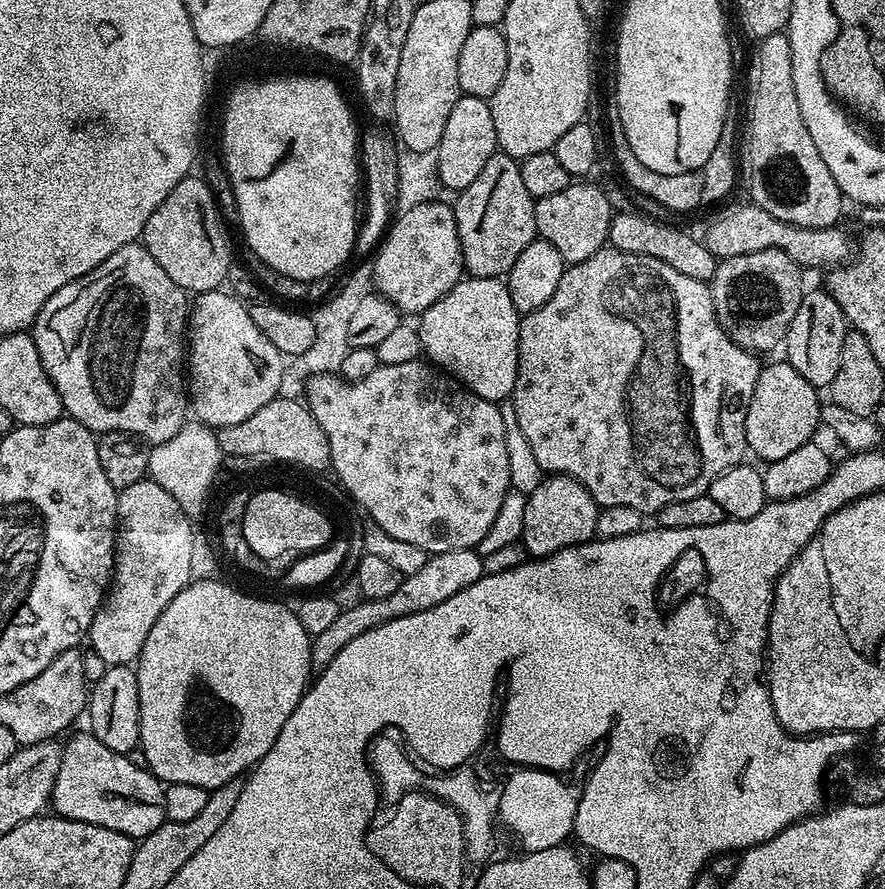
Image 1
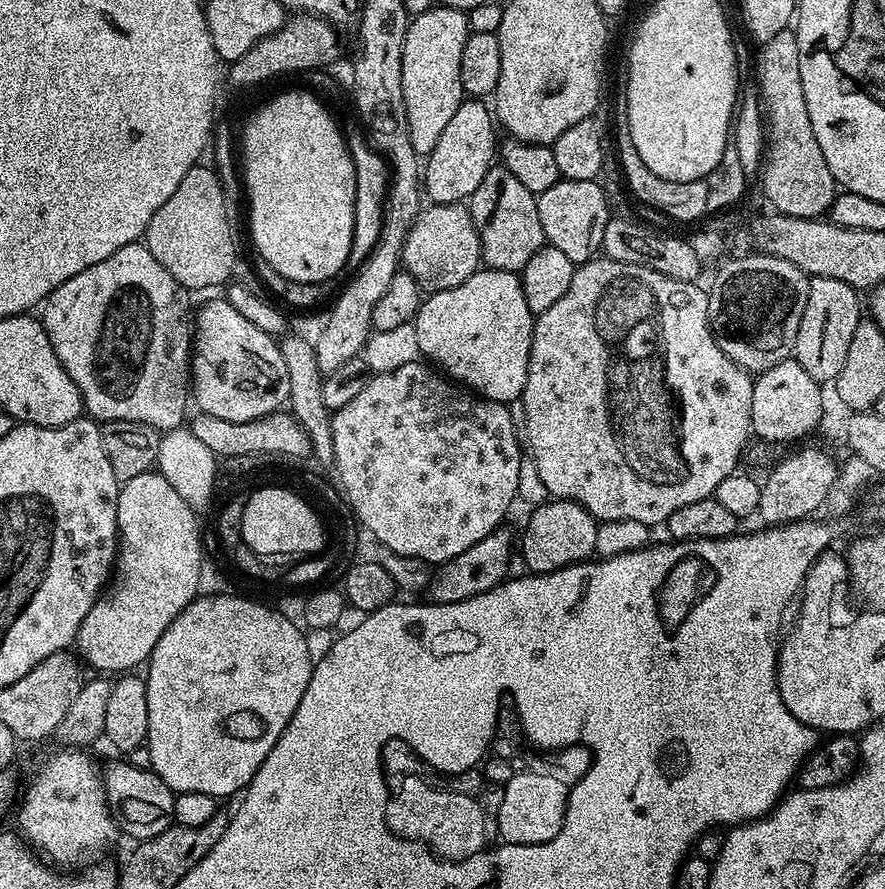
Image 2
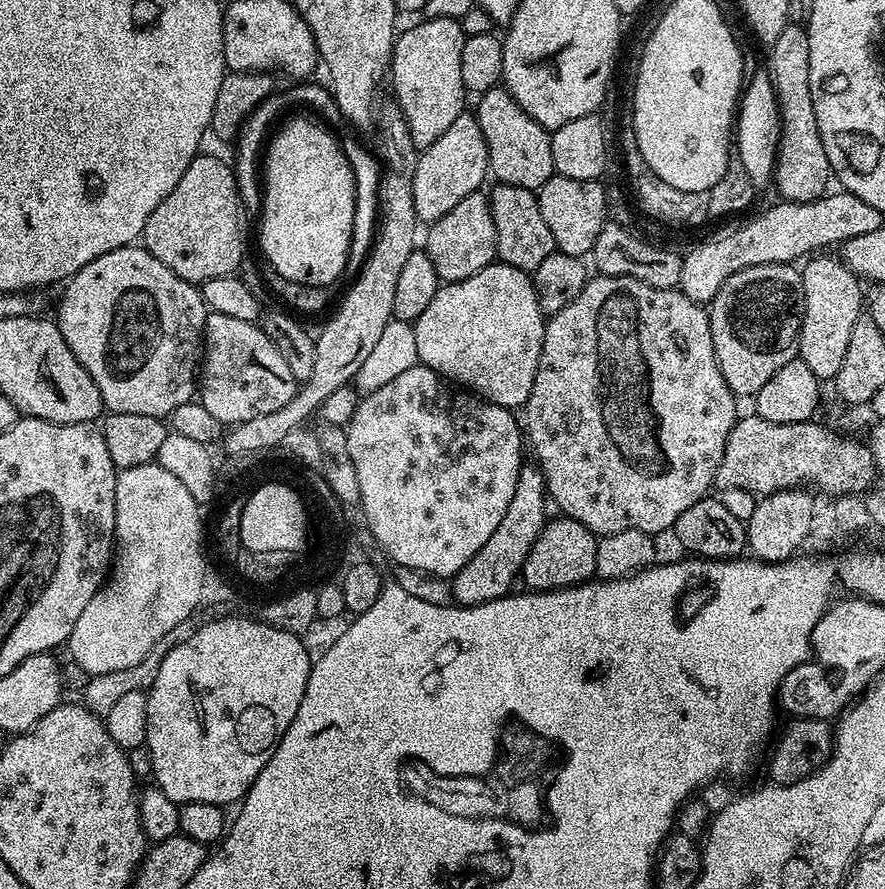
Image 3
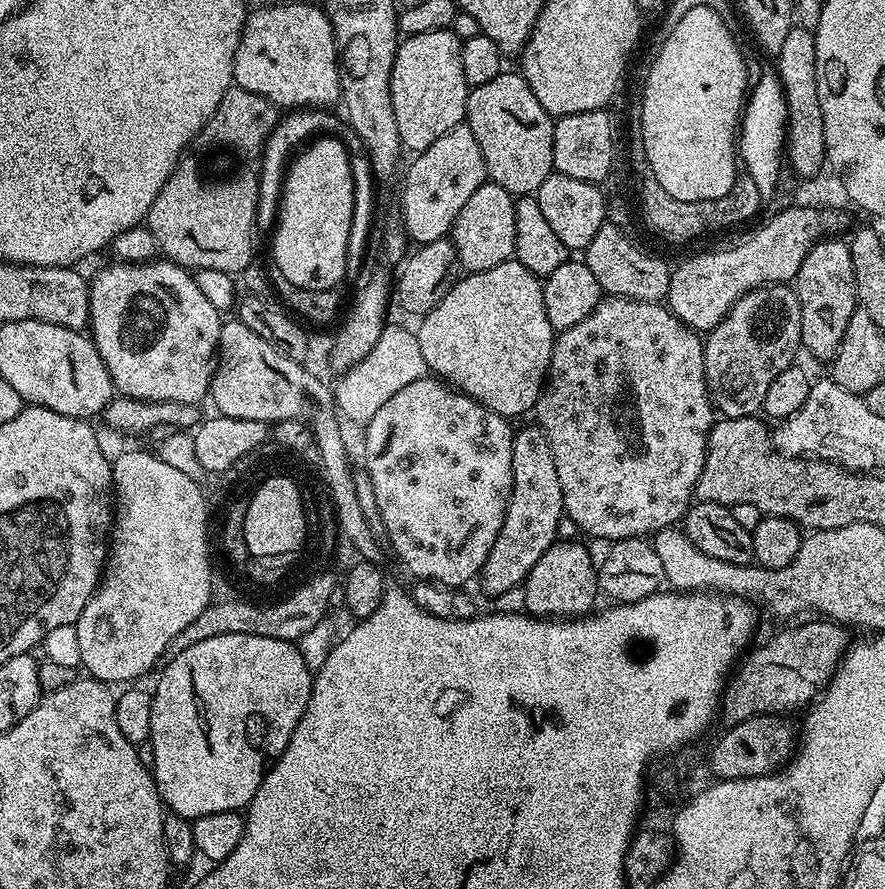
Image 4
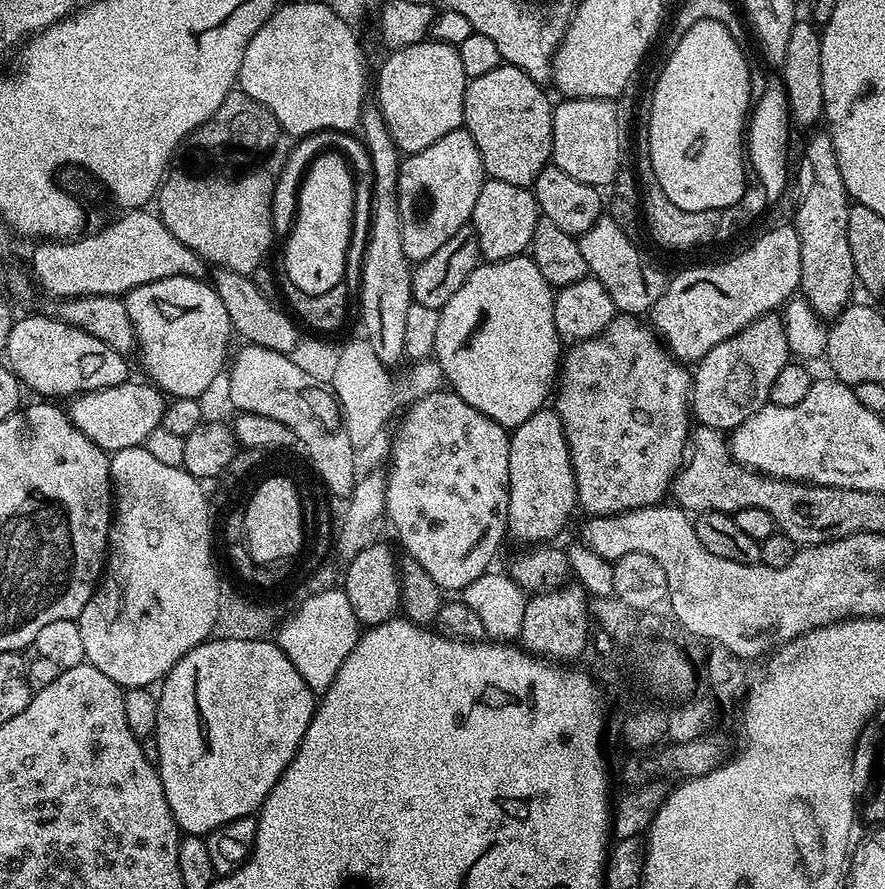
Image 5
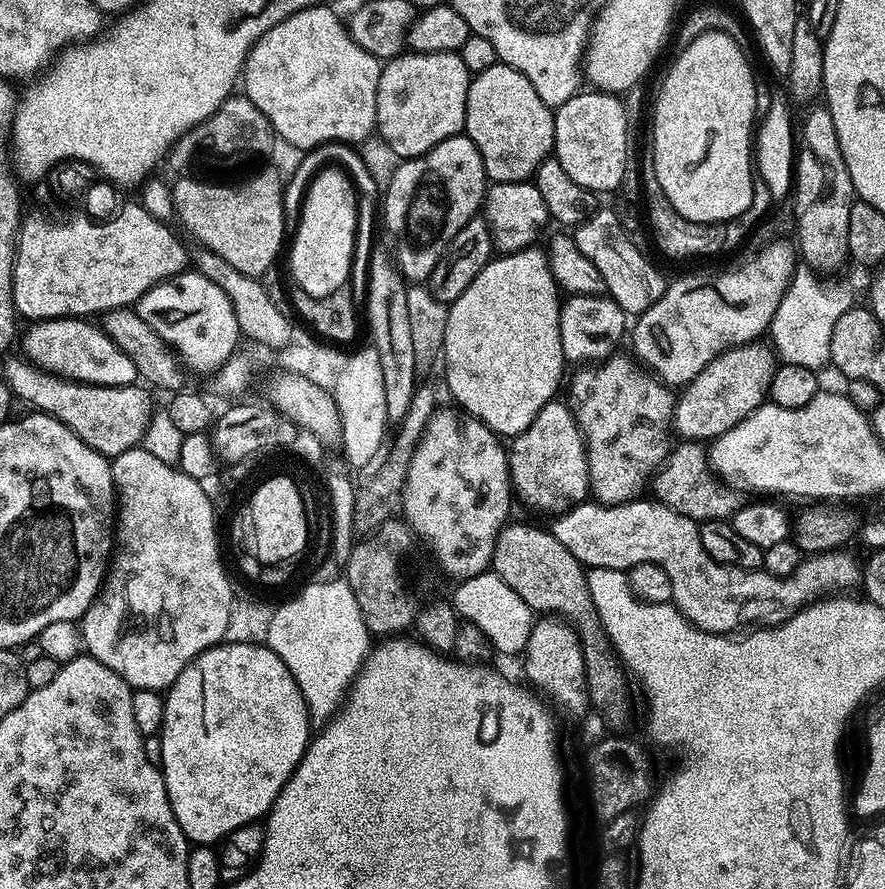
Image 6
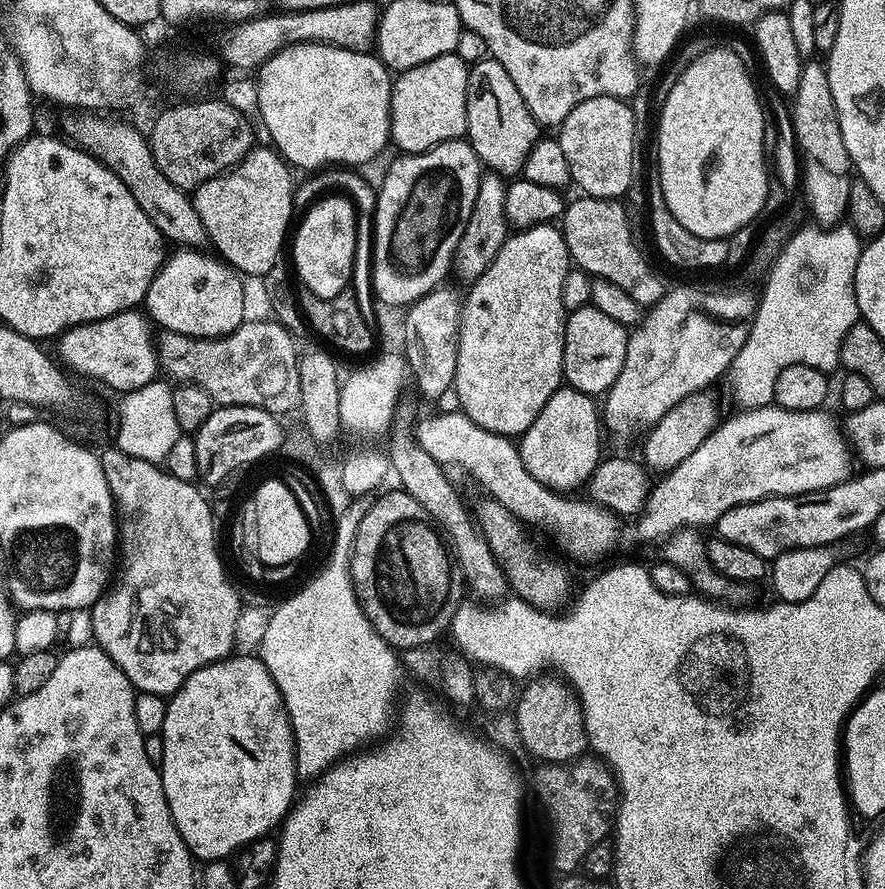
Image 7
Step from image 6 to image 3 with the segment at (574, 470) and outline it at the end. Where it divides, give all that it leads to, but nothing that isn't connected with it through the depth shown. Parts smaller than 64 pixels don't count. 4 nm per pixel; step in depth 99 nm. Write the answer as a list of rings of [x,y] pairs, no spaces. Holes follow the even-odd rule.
[[[525,463],[518,474],[518,486],[514,486],[514,498],[510,498],[506,515],[502,517],[502,522],[498,522],[498,530],[494,530],[486,546],[482,546],[482,550],[478,550],[478,554],[474,554],[474,558],[470,558],[470,562],[466,562],[466,566],[451,577],[452,599],[457,605],[485,604],[513,591],[512,583],[523,573],[530,546],[534,546],[538,534],[544,529],[545,499],[543,472],[535,463]]]

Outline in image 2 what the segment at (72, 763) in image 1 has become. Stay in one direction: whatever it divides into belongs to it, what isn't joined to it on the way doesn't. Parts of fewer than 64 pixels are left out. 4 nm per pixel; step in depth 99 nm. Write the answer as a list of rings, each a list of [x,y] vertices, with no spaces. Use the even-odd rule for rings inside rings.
[[[127,762],[112,764],[102,772],[104,781],[104,797],[112,817],[116,820],[116,827],[121,833],[133,836],[133,841],[149,840],[162,830],[172,827],[174,821],[174,802],[176,797],[172,789],[162,782],[153,771],[136,769]]]

